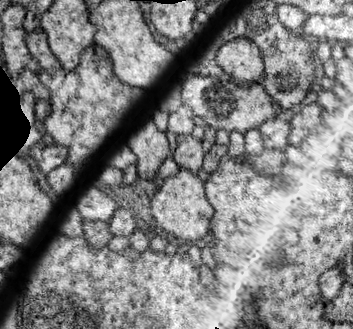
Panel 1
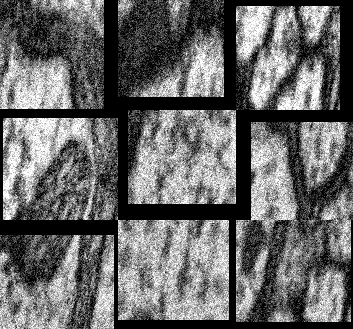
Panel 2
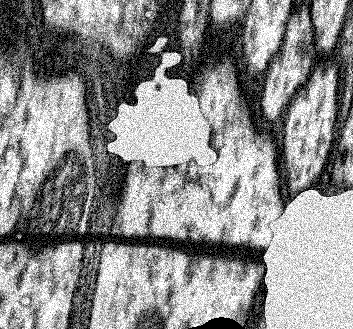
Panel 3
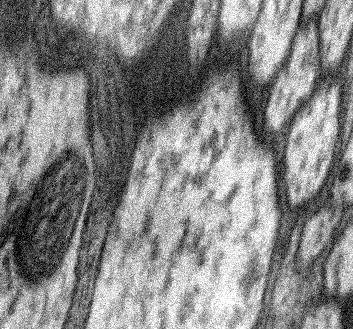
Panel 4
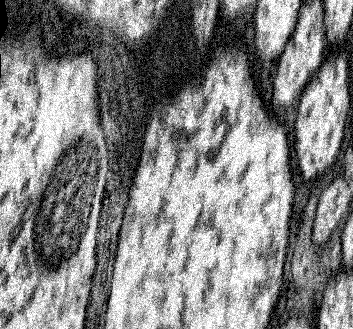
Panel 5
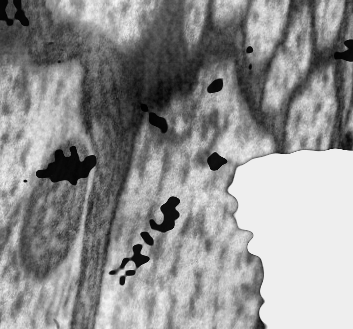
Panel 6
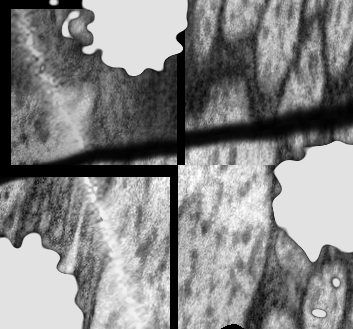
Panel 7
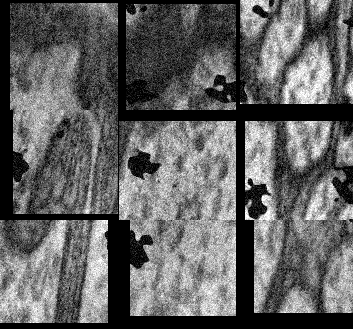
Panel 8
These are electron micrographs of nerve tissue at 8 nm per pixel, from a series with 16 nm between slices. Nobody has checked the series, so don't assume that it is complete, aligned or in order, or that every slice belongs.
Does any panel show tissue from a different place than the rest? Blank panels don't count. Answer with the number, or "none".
1

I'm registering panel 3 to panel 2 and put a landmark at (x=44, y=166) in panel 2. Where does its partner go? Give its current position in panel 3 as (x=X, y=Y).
(x=41, y=174)

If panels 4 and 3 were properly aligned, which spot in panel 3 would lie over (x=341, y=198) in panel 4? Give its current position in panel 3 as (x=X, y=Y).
(x=343, y=182)

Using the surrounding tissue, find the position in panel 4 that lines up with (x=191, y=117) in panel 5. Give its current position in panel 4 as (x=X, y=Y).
(x=181, y=139)

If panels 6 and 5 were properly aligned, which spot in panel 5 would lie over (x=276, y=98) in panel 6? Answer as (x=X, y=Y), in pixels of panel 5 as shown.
(x=287, y=93)

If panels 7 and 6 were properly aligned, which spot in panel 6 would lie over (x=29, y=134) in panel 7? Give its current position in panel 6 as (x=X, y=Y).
(x=13, y=104)

